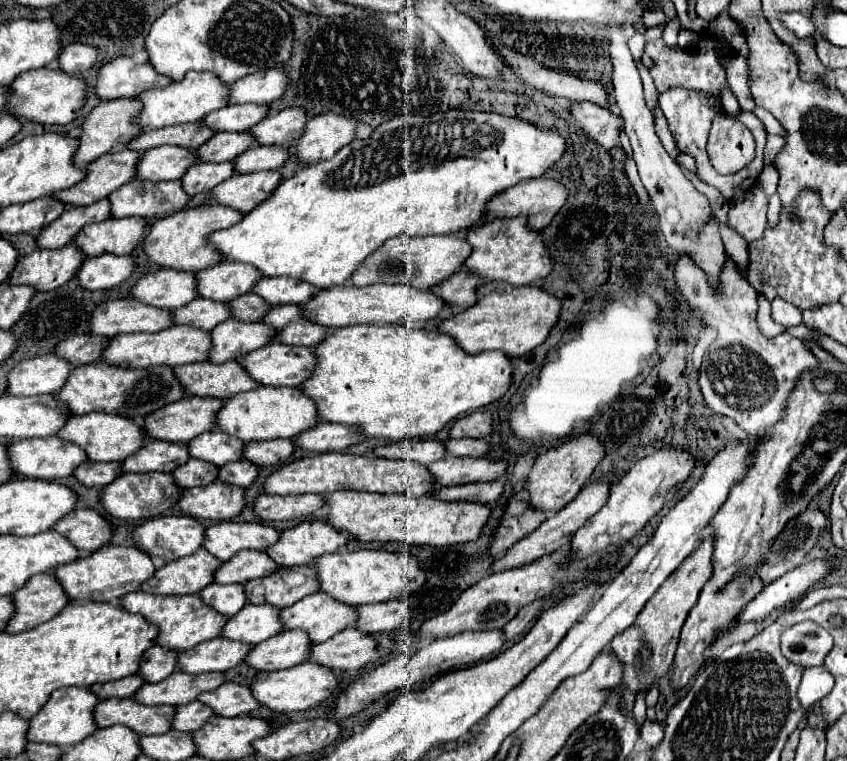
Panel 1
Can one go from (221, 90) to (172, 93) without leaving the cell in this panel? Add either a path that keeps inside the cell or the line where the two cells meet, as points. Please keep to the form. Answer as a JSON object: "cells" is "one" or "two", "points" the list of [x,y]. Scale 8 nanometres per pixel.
{"cells":"one","points":[[196,90]]}

